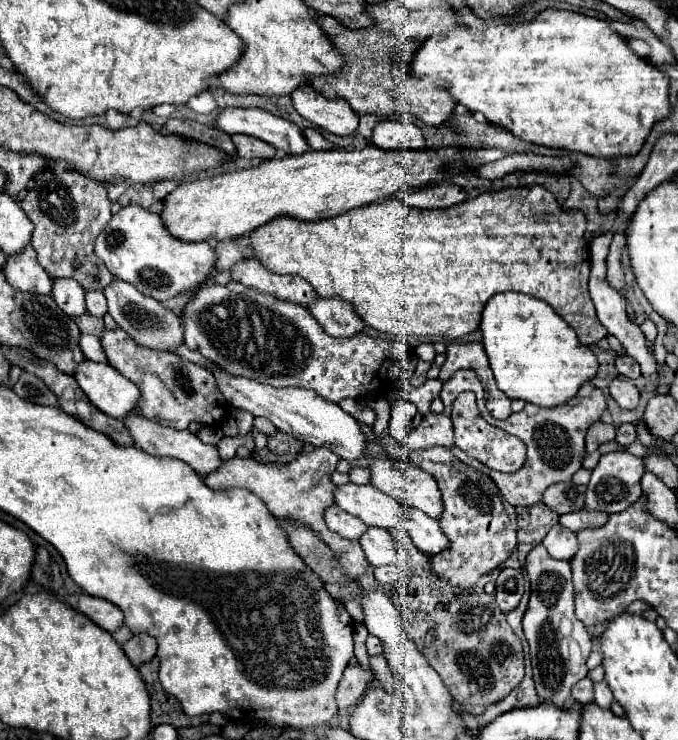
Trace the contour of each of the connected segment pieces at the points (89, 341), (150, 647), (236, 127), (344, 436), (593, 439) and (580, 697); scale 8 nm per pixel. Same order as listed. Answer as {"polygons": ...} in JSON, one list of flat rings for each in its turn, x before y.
{"polygons":[[[82,335,80,339,80,347,84,351,84,355,96,363,108,363,106,355,104,355,104,349,102,349,102,343,100,343,100,337,94,337,94,335]],[[136,635,122,645,122,651,138,667,156,655,156,639,148,635]],[[222,109,216,119,216,127,226,131,228,135,252,135,288,155,300,155,310,149,298,125,260,109]],[[218,369,214,373,214,377,218,381,218,389,222,391,224,399,232,407,250,411,254,417,262,415,262,417,270,419,280,431,294,433,296,439,300,439,304,443,312,443,314,447,328,447,340,459,354,461,354,459,366,457,366,453,368,453,368,441,366,441,366,435,362,433,360,425,356,423,356,419,352,415,348,415,346,411,342,411,338,403,326,401,316,391,296,389,296,387,274,389,270,385,262,385,258,381,252,381,252,379,232,377,232,375,228,375,222,369]],[[594,423,590,429,588,429,588,435,586,435,586,451,588,453,594,453,602,443,610,441,616,437,616,427,610,425,610,423]],[[580,679,574,687,572,687,572,701,578,703,594,703,594,693,592,693,592,681,590,679]]]}

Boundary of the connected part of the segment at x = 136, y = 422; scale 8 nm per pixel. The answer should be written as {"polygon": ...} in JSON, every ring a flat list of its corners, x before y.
{"polygon":[[130,415,128,419,124,419,124,425,128,427,128,431,132,431,132,437,136,439,136,445,142,451,146,451,150,455,156,455,156,457,174,457,174,459,180,459,180,461,188,463,202,477,206,477,208,473,216,471,222,465,222,459,218,455,218,447,202,443,190,431,178,431,178,429,172,429,172,427,164,427,160,423,152,423,150,419,144,419,142,415]]}

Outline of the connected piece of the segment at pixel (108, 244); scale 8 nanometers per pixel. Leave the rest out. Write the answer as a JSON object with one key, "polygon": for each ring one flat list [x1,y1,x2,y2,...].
{"polygon":[[138,205,122,207,116,215,112,215,108,227,96,241,96,255,104,259,112,275,132,283,138,291,158,301,168,301,208,283,208,279,216,273,218,261,218,255,208,241,190,243,174,237,160,215]]}

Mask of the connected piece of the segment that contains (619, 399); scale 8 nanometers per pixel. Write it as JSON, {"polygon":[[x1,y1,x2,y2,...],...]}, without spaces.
{"polygon":[[618,377,610,383,608,387,612,399,622,407,622,409,636,409,638,407,638,399,640,399,640,391,636,389,634,381]]}

